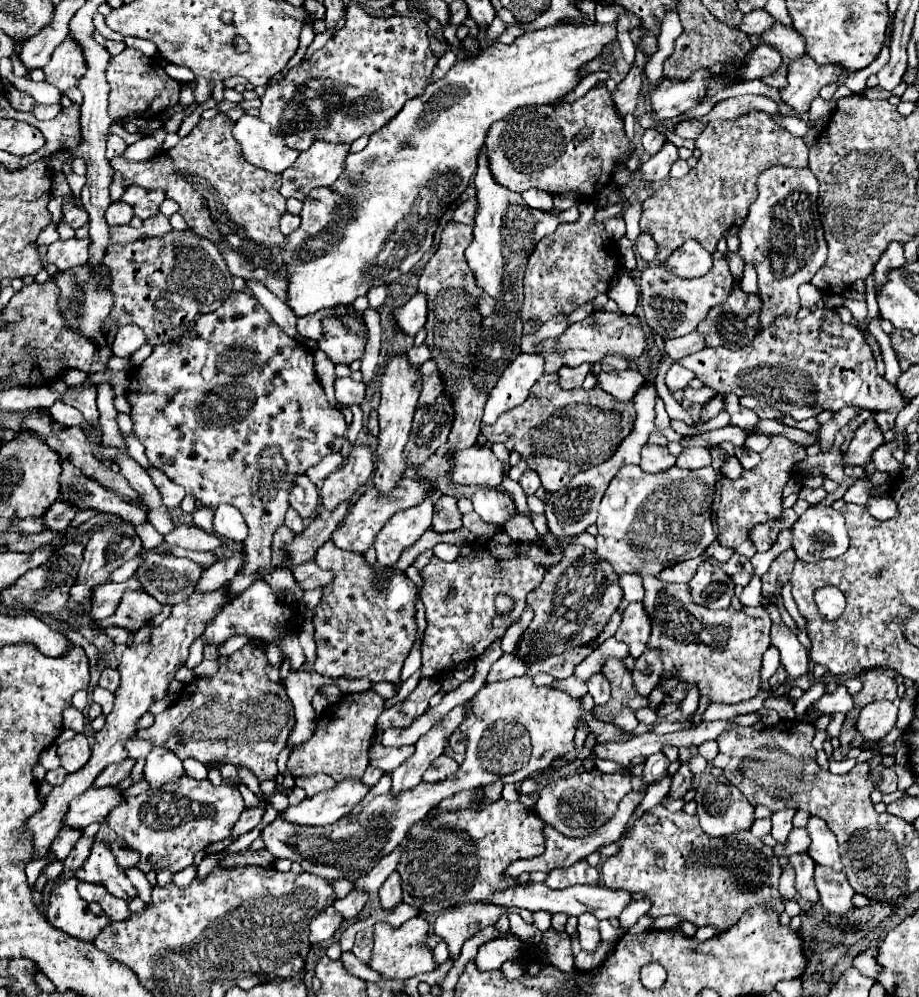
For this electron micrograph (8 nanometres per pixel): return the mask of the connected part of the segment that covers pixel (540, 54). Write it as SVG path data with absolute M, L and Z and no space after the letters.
M562 21L562 23L556 23L552 27L526 33L524 37L518 37L510 45L496 43L496 45L484 49L480 55L476 55L472 59L458 57L456 63L450 67L450 71L442 79L438 79L436 83L428 85L428 89L424 91L424 95L408 101L408 105L404 105L404 109L392 121L388 121L388 125L384 125L384 129L380 129L380 133L374 133L370 137L368 145L362 151L350 153L346 157L346 171L344 171L344 175L332 187L314 189L304 199L304 209L300 213L300 219L302 219L300 227L294 233L290 233L284 243L280 243L280 251L282 251L286 275L288 275L288 301L286 301L286 305L292 309L292 313L296 317L306 317L306 315L316 313L320 309L330 309L330 307L336 307L336 305L350 305L356 297L368 295L368 291L372 287L376 287L376 285L390 285L400 275L408 273L422 259L422 255L434 245L434 231L438 229L440 217L460 197L460 193L468 187L472 175L476 173L476 161L478 161L480 151L484 147L484 137L486 137L490 125L494 121L504 119L508 113L512 113L518 107L524 107L524 105L546 105L546 103L554 103L554 101L564 99L580 83L580 67L584 63L596 59L604 51L604 47L612 45L616 41L616 35L618 35L616 33L616 23L600 25L600 23L566 23L566 21Z

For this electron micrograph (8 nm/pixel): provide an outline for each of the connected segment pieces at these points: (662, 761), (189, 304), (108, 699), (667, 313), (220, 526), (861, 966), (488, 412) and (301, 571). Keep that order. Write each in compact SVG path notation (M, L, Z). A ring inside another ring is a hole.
M652 755L646 759L646 769L642 771L640 779L646 785L652 785L658 779L662 779L664 775L668 775L668 759L664 755Z
M170 231L154 239L112 245L102 261L112 271L112 317L104 321L104 335L114 325L138 325L150 345L172 343L192 329L196 315L216 311L232 293L232 275L212 241L188 231Z
M96 687L94 693L92 693L92 701L98 703L102 707L102 715L108 715L112 711L112 701L114 701L114 695L102 687Z
M724 259L716 261L712 265L712 269L704 277L698 277L698 279L676 277L670 271L666 271L664 265L648 267L640 277L640 299L642 299L646 323L656 333L662 333L664 339L688 335L708 315L708 309L726 303L726 299L732 291L732 285L734 285L734 279L732 279L728 263Z
M220 505L214 513L214 533L222 539L244 541L248 537L248 527L242 513L232 505Z
M870 947L870 949L866 949L866 951L862 951L862 953L858 953L856 955L856 959L854 959L854 967L860 971L860 973L864 973L866 977L876 977L878 975L878 971L882 969L878 963L876 963L876 955L878 955L878 949L876 947Z
M520 353L504 371L498 385L492 389L482 417L484 425L494 425L500 413L520 405L528 397L530 387L544 375L544 357Z
M308 561L308 563L292 567L292 575L294 575L294 581L298 583L298 587L302 591L324 587L334 579L330 571L322 571L314 561Z

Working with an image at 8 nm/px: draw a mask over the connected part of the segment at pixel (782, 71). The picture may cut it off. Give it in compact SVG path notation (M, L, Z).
M782 63L779 67L778 71L775 71L770 75L770 77L764 77L762 79L766 85L770 85L770 87L774 87L774 89L781 89L787 86L787 65Z

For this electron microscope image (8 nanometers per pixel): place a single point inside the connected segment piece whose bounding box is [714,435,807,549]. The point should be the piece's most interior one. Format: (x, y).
(755, 497)

